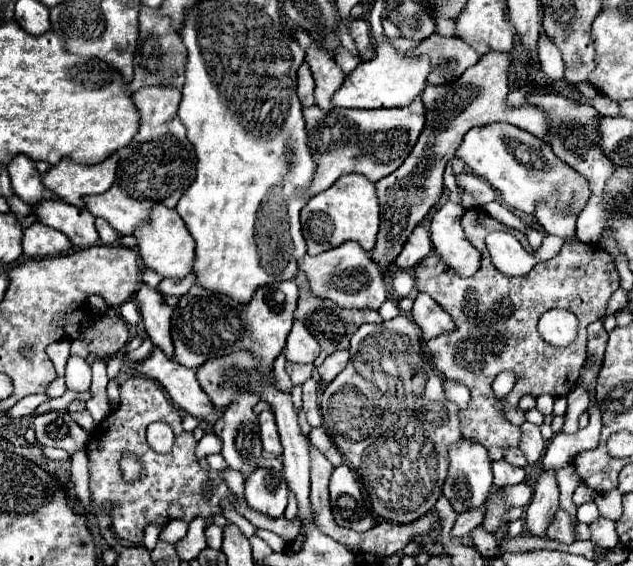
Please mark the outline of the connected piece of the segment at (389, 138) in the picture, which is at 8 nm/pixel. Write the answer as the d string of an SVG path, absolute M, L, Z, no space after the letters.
M418 95L410 105L398 109L378 109L378 111L358 111L358 109L332 109L324 111L318 105L304 109L308 147L314 155L316 173L310 189L306 191L306 199L326 191L334 181L342 175L360 173L370 181L378 181L380 177L396 171L402 161L408 157L414 147L418 135L426 123L426 107L422 103L422 95Z

